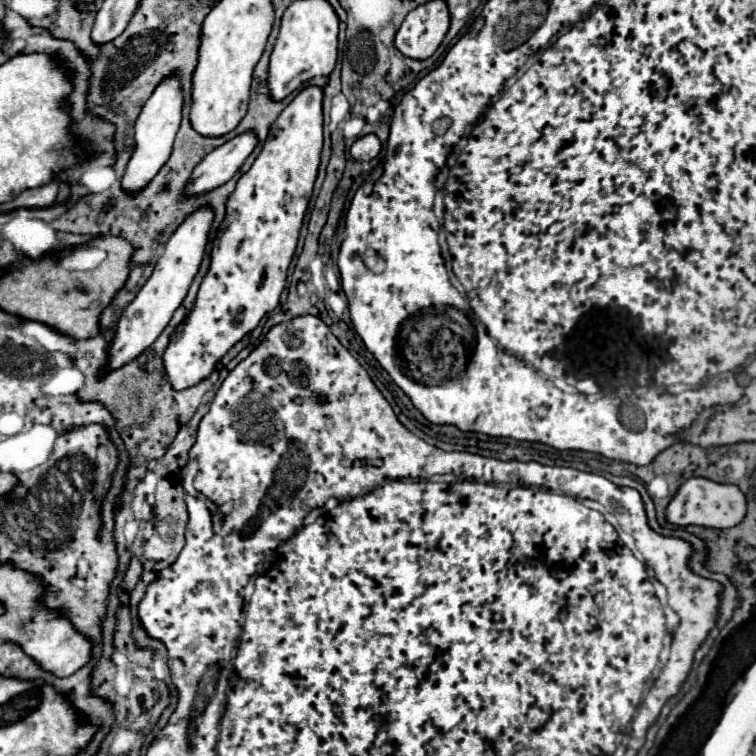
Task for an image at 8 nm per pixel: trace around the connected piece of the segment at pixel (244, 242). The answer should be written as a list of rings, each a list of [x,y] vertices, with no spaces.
[[[305,87],[277,117],[277,121],[271,125],[269,137],[263,143],[261,153],[253,161],[251,169],[241,175],[237,181],[235,191],[229,195],[225,203],[225,217],[213,237],[213,249],[211,249],[211,265],[205,273],[201,287],[197,291],[197,299],[187,313],[187,317],[181,321],[177,333],[171,337],[171,343],[167,345],[163,353],[163,365],[165,365],[165,377],[169,385],[175,391],[189,389],[203,379],[207,379],[217,361],[235,345],[239,343],[249,331],[257,327],[257,323],[273,311],[279,305],[279,297],[285,289],[287,269],[295,255],[299,229],[303,225],[303,217],[307,211],[309,197],[313,193],[313,183],[319,169],[319,155],[323,147],[323,107],[321,107],[321,89],[317,87]]]

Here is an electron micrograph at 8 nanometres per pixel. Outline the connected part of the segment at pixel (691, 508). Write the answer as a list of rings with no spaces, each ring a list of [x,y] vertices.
[[[691,477],[681,483],[677,493],[669,501],[665,517],[669,523],[681,525],[681,527],[687,527],[687,525],[703,525],[703,527],[713,527],[713,529],[735,527],[745,517],[745,495],[735,485],[723,485],[711,479]]]

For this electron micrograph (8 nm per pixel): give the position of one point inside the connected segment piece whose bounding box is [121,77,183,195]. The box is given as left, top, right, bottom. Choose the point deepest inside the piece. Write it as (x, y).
(155, 130)

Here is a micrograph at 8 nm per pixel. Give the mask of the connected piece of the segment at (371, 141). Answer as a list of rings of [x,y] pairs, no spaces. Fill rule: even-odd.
[[[377,135],[359,137],[349,149],[349,153],[355,161],[371,161],[379,155],[379,151],[381,151],[381,141],[377,139]]]

